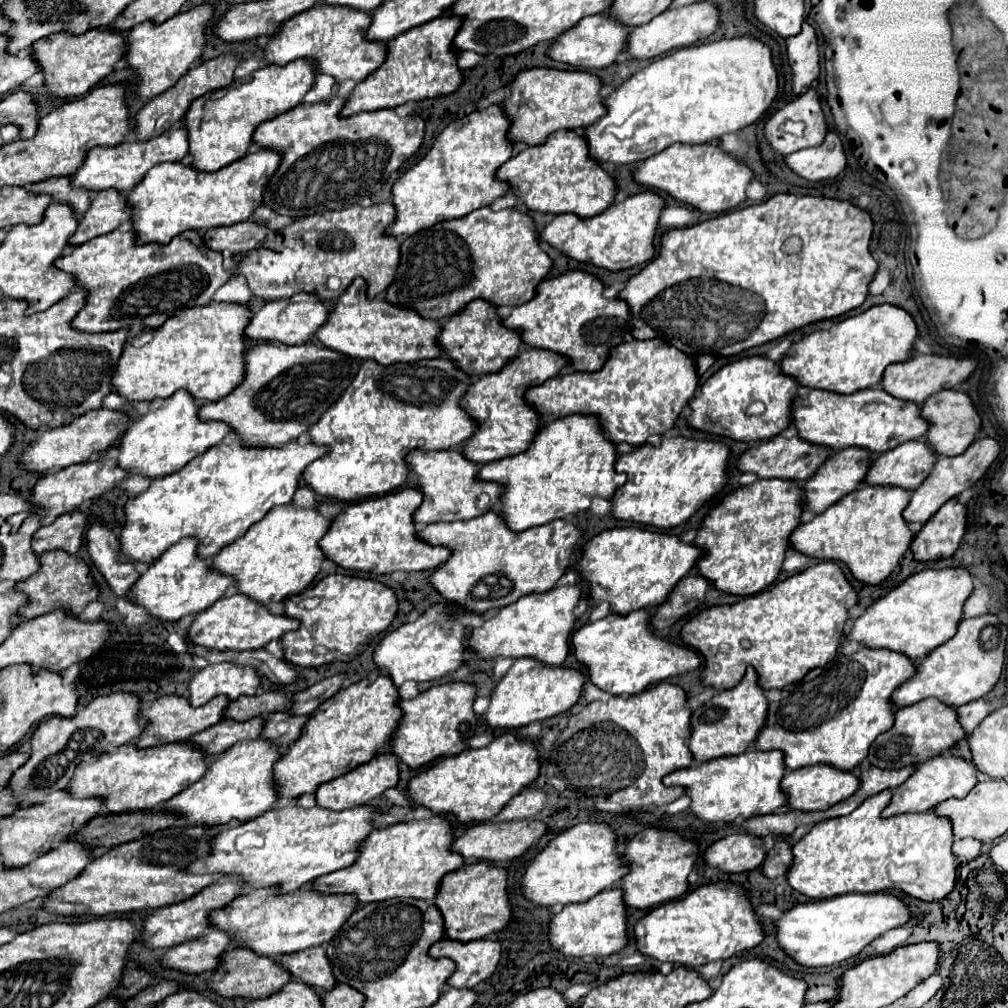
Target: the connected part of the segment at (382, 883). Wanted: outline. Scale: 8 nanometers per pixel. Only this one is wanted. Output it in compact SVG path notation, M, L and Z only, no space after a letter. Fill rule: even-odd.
M435 814L425 820L409 820L401 824L387 826L377 830L363 842L361 856L353 866L331 872L315 880L319 892L335 894L355 894L361 904L379 902L387 898L423 898L433 902L443 876L459 870L465 864L465 858L451 850L455 842L453 826L443 814Z

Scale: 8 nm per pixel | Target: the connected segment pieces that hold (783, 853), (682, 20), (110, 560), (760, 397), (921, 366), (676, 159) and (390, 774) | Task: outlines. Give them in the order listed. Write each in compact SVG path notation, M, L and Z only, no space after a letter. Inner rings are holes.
M785 840L775 842L775 846L767 852L767 858L763 862L763 874L767 878L779 878L787 874L787 868L791 866L793 860L793 852L791 852L791 844Z
M697 2L697 4L683 6L683 8L671 8L659 16L655 16L651 22L647 22L639 28L633 28L633 32L629 36L627 52L633 58L655 58L667 50L691 46L699 40L705 40L719 28L719 24L721 24L721 10L715 2Z
M91 522L87 530L87 544L97 570L105 576L111 590L119 598L129 600L129 592L139 580L139 572L135 570L133 562L121 558L119 540L113 536L113 532L103 528L99 522Z
M747 356L723 366L701 386L701 392L689 402L693 412L687 420L697 430L729 436L733 440L771 440L787 428L787 412L791 412L791 400L795 400L799 388L801 384L793 376L783 374L781 362L767 356ZM753 402L763 402L765 412L749 414Z
M917 354L917 356L913 356L907 362L889 366L881 386L883 386L883 390L893 394L895 398L923 404L923 400L927 400L927 396L933 396L935 392L941 392L941 390L947 390L947 388L953 388L953 386L965 382L977 370L977 366L979 366L979 362L973 360L973 358L953 358L953 356L939 356L939 354Z
M705 142L705 144L671 144L663 152L647 158L635 168L635 180L651 190L663 190L677 200L701 210L701 212L727 212L747 200L747 186L753 182L755 172L743 164L741 160L727 154L719 144Z
M383 752L377 754L373 760L355 766L353 770L349 770L347 774L329 780L325 784L321 784L315 792L317 796L317 806L329 808L329 810L347 810L347 808L355 808L361 804L367 804L371 798L381 796L387 788L395 786L399 780L399 770L397 770L397 758L391 752Z

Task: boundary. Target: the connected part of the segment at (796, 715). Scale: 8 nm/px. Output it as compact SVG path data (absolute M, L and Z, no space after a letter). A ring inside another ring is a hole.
M863 648L851 656L839 656L835 662L813 668L803 676L803 680L787 686L781 690L779 700L769 702L769 718L765 728L755 740L759 750L783 750L787 768L803 768L813 764L835 764L837 768L853 770L869 752L873 740L891 728L895 722L895 706L893 706L893 692L911 680L917 672L915 660L907 660L907 656L897 652L887 652L885 648Z

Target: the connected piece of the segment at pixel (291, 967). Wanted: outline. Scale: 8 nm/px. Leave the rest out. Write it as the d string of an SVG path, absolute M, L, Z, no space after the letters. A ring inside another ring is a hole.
M307 948L301 952L281 956L281 966L291 972L295 980L315 986L317 990L331 990L335 988L337 980L331 972L331 962L327 960L325 948Z

